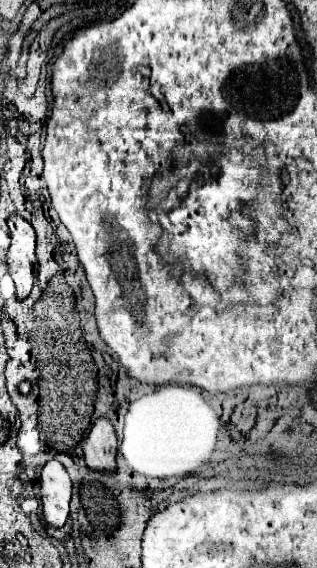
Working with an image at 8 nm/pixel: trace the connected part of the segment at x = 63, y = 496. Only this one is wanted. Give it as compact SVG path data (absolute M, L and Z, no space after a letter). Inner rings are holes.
M58 460L46 462L40 476L40 500L42 516L50 526L64 526L68 518L68 502L72 494L72 482L68 472Z

